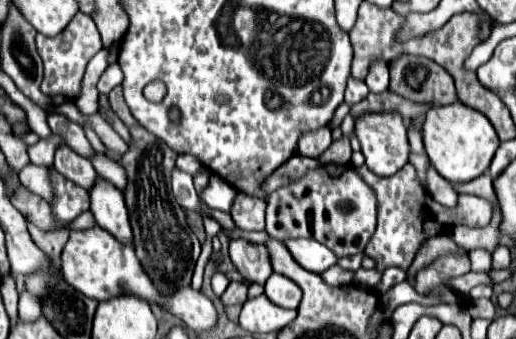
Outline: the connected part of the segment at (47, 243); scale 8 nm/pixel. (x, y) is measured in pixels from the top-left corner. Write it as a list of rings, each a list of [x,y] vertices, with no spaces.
[[[29,221],[29,233],[39,249],[43,249],[49,257],[59,259],[61,251],[69,239],[69,229],[59,229],[59,231],[41,231]]]

